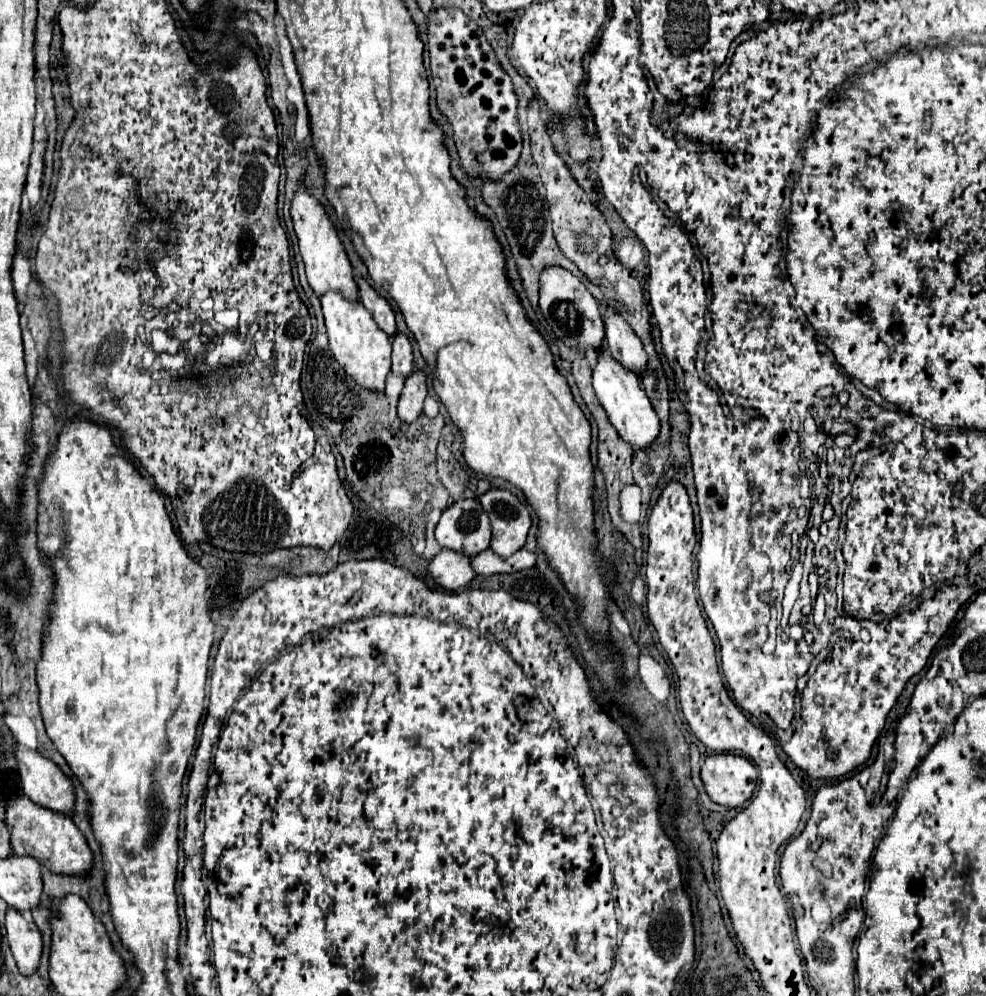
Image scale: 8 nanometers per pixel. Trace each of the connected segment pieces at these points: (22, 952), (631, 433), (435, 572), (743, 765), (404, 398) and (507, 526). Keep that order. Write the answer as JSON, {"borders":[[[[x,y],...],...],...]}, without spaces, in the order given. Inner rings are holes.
{"borders":[[[[14,908],[6,910],[6,930],[12,954],[24,976],[36,972],[42,954],[42,936],[36,924],[30,924]]],[[[598,348],[596,358],[598,358],[598,362],[594,366],[594,376],[592,376],[594,390],[596,390],[600,404],[606,410],[612,426],[618,430],[622,440],[630,442],[630,446],[648,448],[652,444],[652,440],[658,436],[660,422],[658,422],[658,416],[654,414],[654,408],[650,404],[644,388],[640,386],[638,374],[624,368],[614,356],[608,354],[606,348]]],[[[442,550],[430,560],[428,572],[438,586],[450,592],[464,588],[474,578],[474,572],[470,568],[470,558],[450,550]]],[[[712,754],[700,770],[706,794],[728,808],[742,806],[754,792],[758,770],[744,756]]],[[[412,372],[406,378],[404,390],[402,390],[400,402],[398,402],[398,418],[404,424],[414,424],[418,420],[418,416],[422,414],[426,394],[428,394],[426,376],[422,372]]],[[[488,490],[486,494],[478,496],[478,502],[482,504],[482,508],[488,514],[490,524],[492,524],[492,542],[490,542],[490,548],[498,556],[502,556],[502,558],[512,556],[516,550],[520,550],[526,544],[526,534],[528,534],[530,524],[532,524],[528,508],[512,492],[508,492],[508,490]]]]}

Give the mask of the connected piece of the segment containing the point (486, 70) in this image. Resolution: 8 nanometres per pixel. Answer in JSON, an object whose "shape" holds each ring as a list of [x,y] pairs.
{"shape":[[[440,8],[428,16],[428,50],[430,50],[430,72],[440,78],[440,86],[436,88],[436,98],[440,110],[448,116],[454,128],[454,142],[460,150],[460,162],[470,176],[482,176],[498,180],[518,162],[522,150],[522,134],[516,118],[516,96],[510,82],[510,76],[496,62],[496,54],[486,42],[478,24],[468,18],[460,8]]]}

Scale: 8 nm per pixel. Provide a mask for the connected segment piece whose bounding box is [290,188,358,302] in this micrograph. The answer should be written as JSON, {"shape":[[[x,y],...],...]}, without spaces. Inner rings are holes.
{"shape":[[[298,188],[294,200],[292,200],[292,220],[294,220],[294,230],[298,236],[298,246],[300,254],[306,264],[306,278],[314,294],[320,298],[326,292],[338,292],[346,296],[350,302],[358,302],[358,284],[354,282],[354,272],[350,266],[350,260],[344,252],[344,246],[338,240],[336,228],[328,220],[326,210],[318,204],[316,198],[308,194],[306,188]]]}

